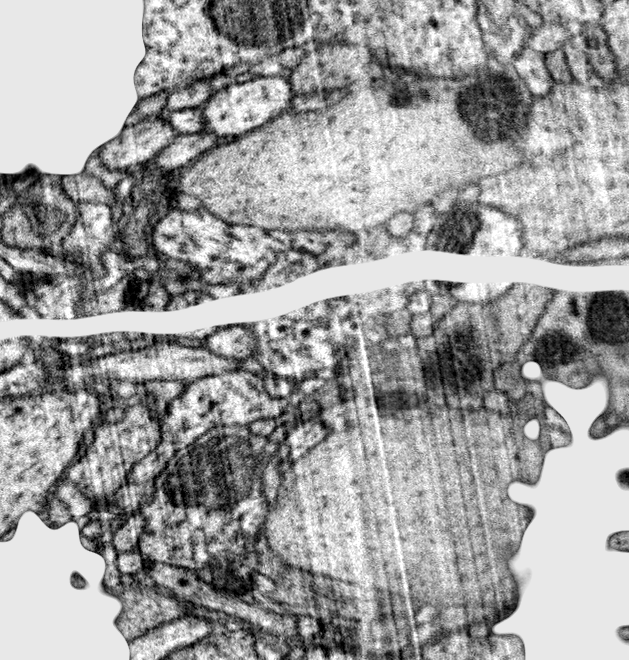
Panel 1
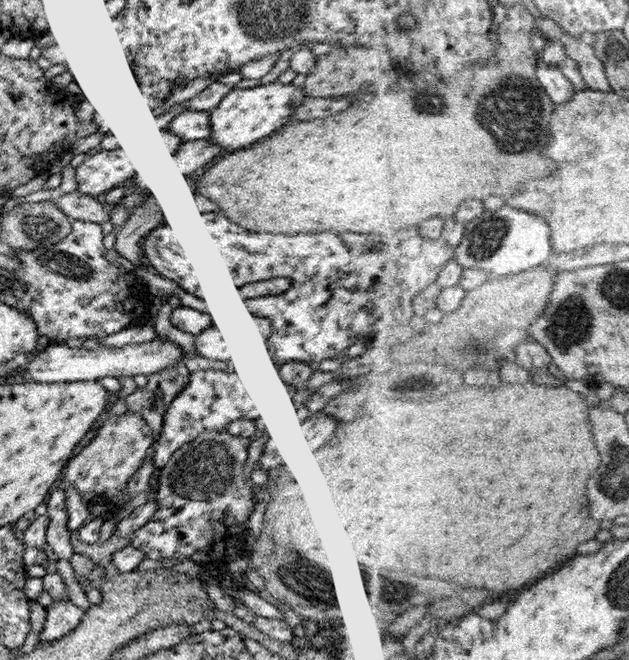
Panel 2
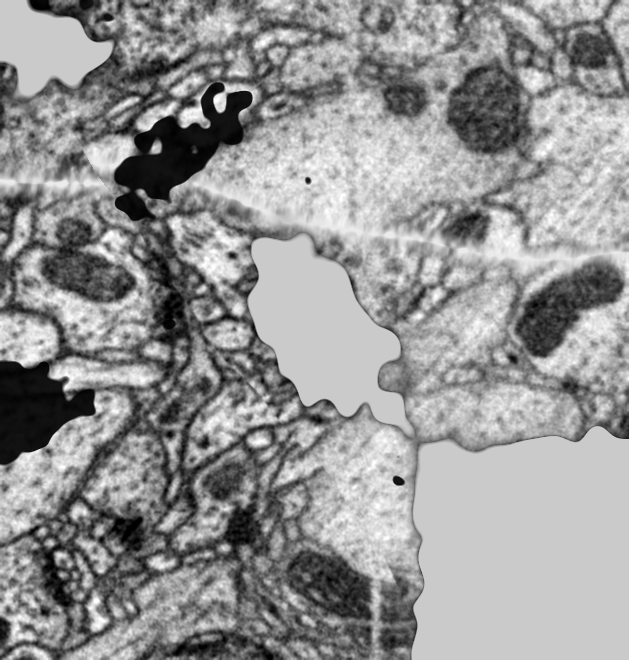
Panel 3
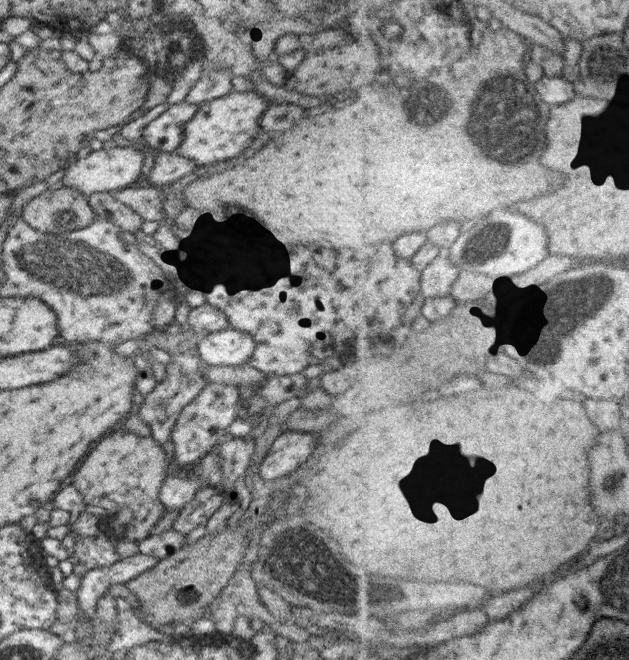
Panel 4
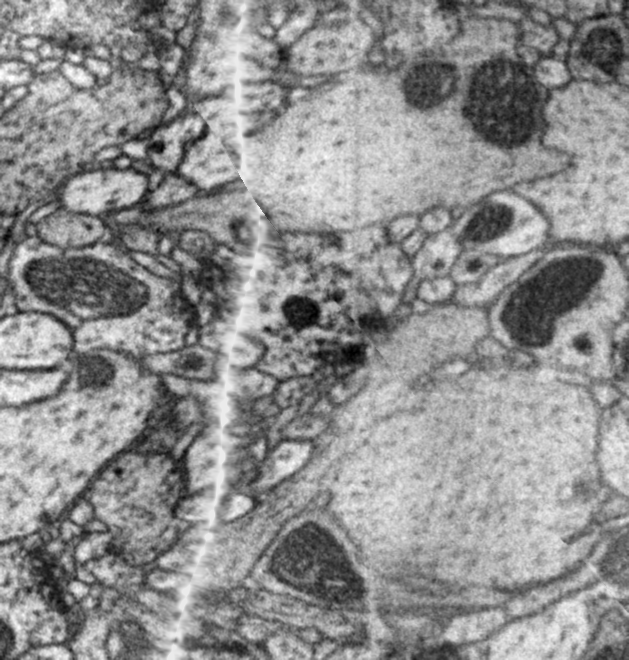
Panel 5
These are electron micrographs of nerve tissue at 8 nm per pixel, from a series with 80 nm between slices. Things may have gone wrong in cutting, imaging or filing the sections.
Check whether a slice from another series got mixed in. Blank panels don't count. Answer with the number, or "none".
none

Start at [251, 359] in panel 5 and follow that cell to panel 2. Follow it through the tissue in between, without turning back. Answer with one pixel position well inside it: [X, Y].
[216, 343]

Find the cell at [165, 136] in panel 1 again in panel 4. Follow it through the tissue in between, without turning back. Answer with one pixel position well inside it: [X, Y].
[109, 170]

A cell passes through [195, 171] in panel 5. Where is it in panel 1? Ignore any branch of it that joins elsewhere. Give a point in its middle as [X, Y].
[245, 107]

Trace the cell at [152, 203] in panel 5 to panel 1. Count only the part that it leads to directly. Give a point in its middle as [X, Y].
[185, 148]

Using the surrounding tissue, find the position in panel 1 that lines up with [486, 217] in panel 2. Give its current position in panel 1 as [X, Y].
[462, 213]

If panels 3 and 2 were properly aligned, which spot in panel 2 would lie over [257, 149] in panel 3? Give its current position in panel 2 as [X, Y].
[286, 153]

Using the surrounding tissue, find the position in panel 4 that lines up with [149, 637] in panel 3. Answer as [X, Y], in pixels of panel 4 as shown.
[136, 626]

